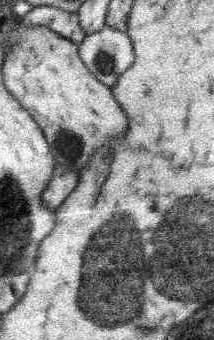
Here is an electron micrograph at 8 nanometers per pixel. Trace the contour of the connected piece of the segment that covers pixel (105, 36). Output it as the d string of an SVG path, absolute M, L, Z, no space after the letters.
M111 26L84 37L79 53L88 70L102 83L113 87L136 62L131 35Z

